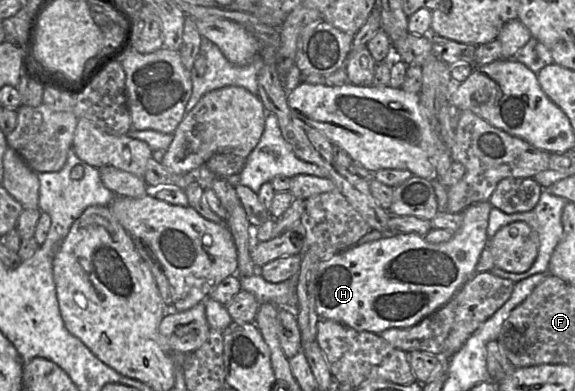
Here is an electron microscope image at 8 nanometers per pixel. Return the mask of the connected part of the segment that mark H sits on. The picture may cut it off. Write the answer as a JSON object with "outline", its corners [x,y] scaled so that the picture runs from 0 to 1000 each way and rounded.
{"outline":[[[850,514],[830,517],[805,540],[805,575],[802,586],[788,601],[784,614],[770,621],[753,624],[741,616],[739,604],[723,596],[690,598],[682,606],[670,606],[654,616],[638,619],[624,629],[612,629],[569,665],[562,665],[551,680],[548,696],[548,793],[558,818],[576,818],[621,847],[640,847],[652,854],[663,854],[668,844],[677,839],[710,839],[729,826],[732,818],[750,806],[774,777],[777,777],[803,731],[830,698],[828,683],[835,655],[849,629],[850,606],[847,583],[850,573],[850,550],[857,527]]]}

